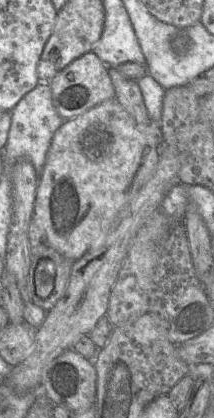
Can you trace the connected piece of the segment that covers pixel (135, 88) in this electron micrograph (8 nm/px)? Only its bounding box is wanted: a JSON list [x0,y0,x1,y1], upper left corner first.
[108,66,151,126]

